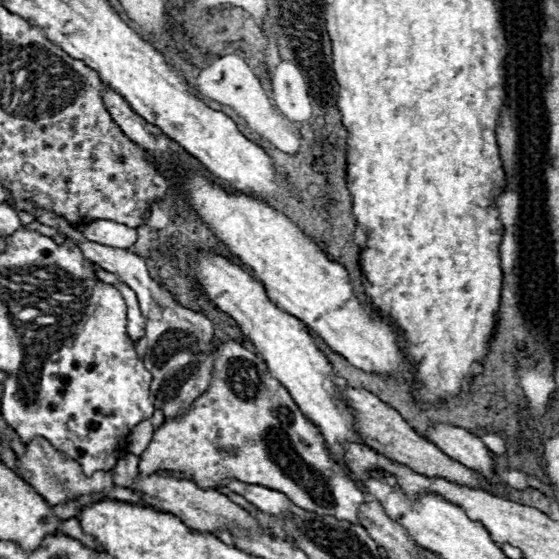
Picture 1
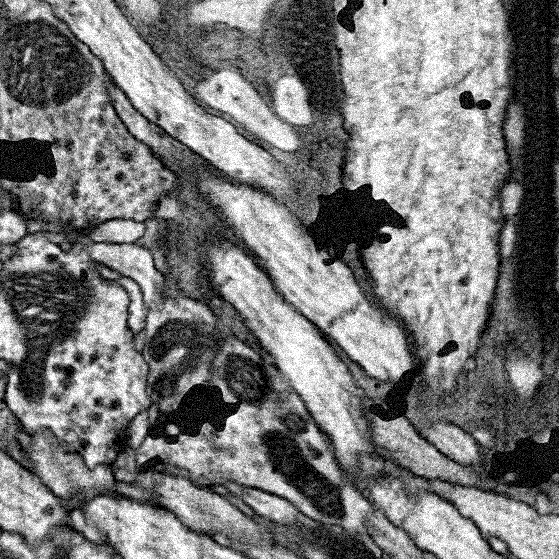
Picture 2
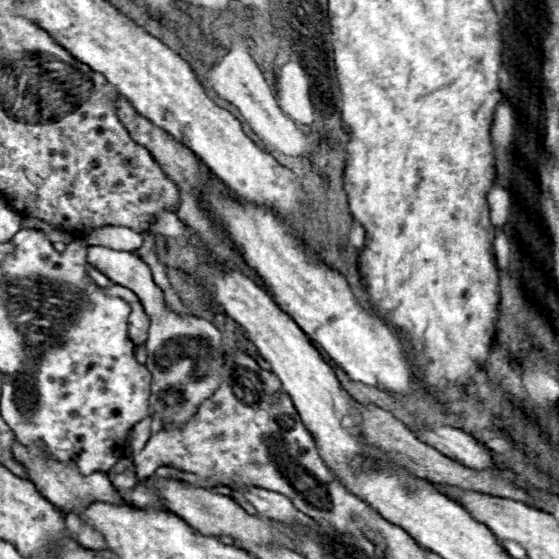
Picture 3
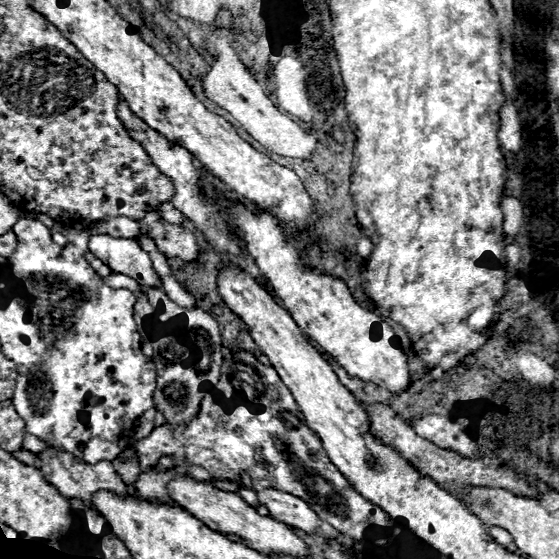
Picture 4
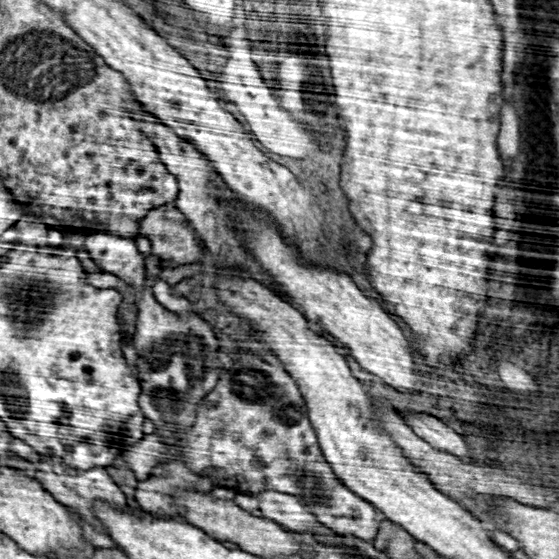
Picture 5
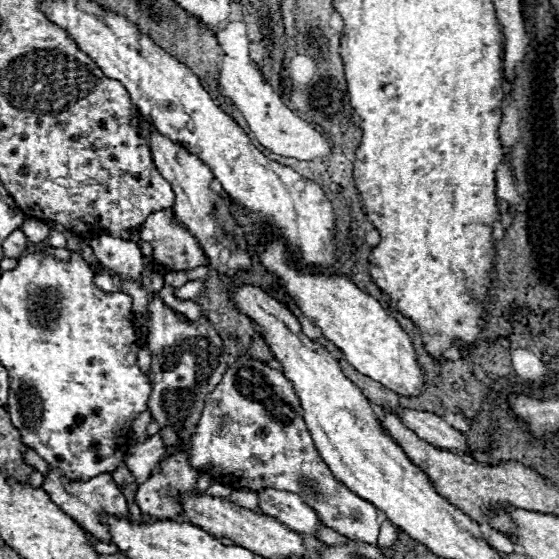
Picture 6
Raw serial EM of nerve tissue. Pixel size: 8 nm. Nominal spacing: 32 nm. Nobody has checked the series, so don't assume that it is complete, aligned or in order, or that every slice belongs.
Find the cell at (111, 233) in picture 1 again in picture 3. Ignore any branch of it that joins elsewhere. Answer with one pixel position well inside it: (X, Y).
(120, 239)

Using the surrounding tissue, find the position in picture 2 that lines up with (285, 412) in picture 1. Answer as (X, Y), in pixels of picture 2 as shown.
(295, 419)

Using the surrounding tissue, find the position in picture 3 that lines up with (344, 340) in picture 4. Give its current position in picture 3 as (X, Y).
(351, 346)

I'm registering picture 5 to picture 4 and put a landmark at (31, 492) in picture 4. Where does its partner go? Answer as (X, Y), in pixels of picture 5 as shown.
(26, 499)

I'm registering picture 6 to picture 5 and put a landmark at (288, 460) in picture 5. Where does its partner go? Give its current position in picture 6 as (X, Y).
(285, 458)

